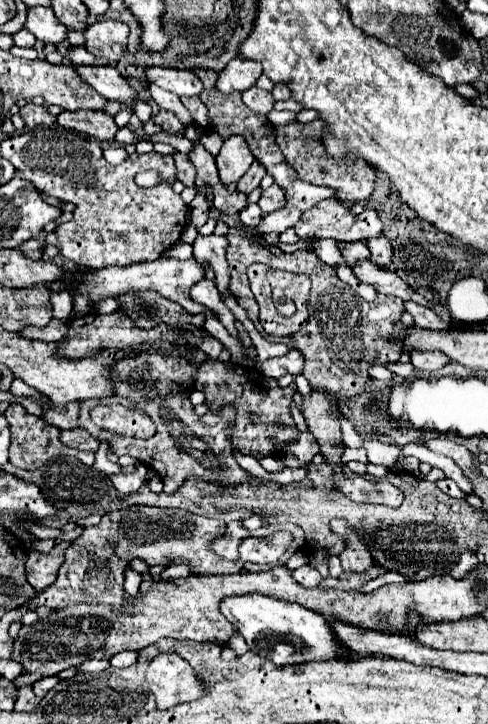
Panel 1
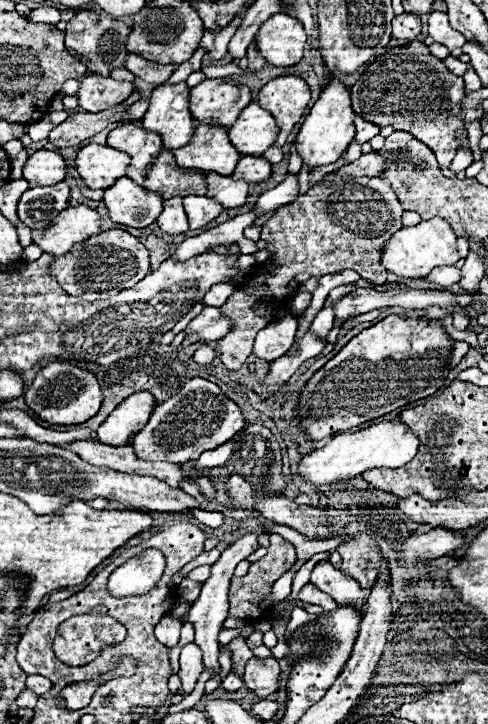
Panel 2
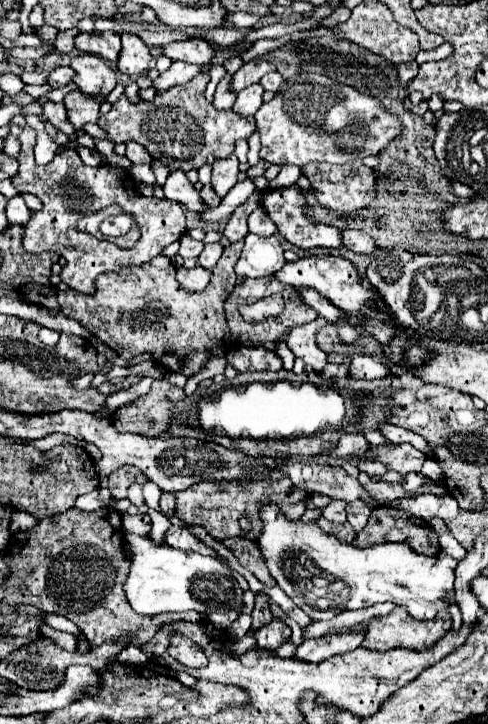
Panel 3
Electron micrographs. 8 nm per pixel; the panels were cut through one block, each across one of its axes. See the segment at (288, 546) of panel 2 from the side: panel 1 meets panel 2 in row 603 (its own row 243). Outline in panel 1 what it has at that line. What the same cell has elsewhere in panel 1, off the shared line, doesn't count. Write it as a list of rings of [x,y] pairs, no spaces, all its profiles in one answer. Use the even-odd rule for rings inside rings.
[[[232,226],[228,232],[228,262],[230,262],[230,292],[236,296],[238,304],[248,312],[250,320],[258,326],[258,306],[252,298],[250,282],[248,282],[248,266],[254,262],[262,262],[270,268],[280,270],[292,270],[298,274],[308,274],[312,280],[310,290],[310,304],[308,312],[310,318],[304,324],[304,328],[290,336],[264,336],[272,342],[282,342],[290,348],[296,348],[304,354],[306,366],[304,366],[304,378],[310,382],[310,386],[326,390],[326,394],[332,398],[334,404],[342,404],[342,398],[348,402],[352,396],[358,396],[364,392],[366,384],[372,380],[368,370],[374,364],[388,366],[390,362],[396,362],[400,354],[392,350],[386,342],[386,338],[396,338],[404,332],[404,324],[400,322],[400,314],[404,312],[404,302],[396,296],[378,296],[376,302],[368,304],[358,294],[350,292],[350,286],[344,284],[336,272],[318,260],[316,254],[308,250],[296,250],[292,254],[282,252],[278,246],[270,246],[262,242],[260,234],[244,232],[244,228]]]

